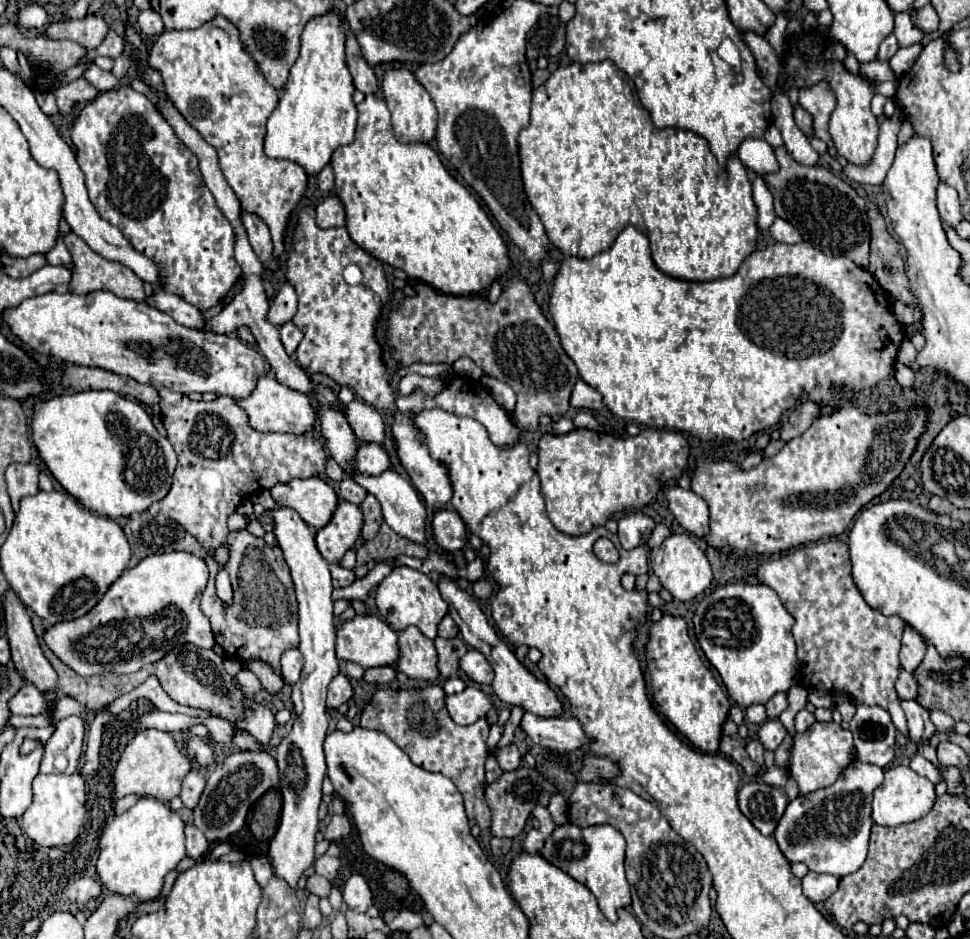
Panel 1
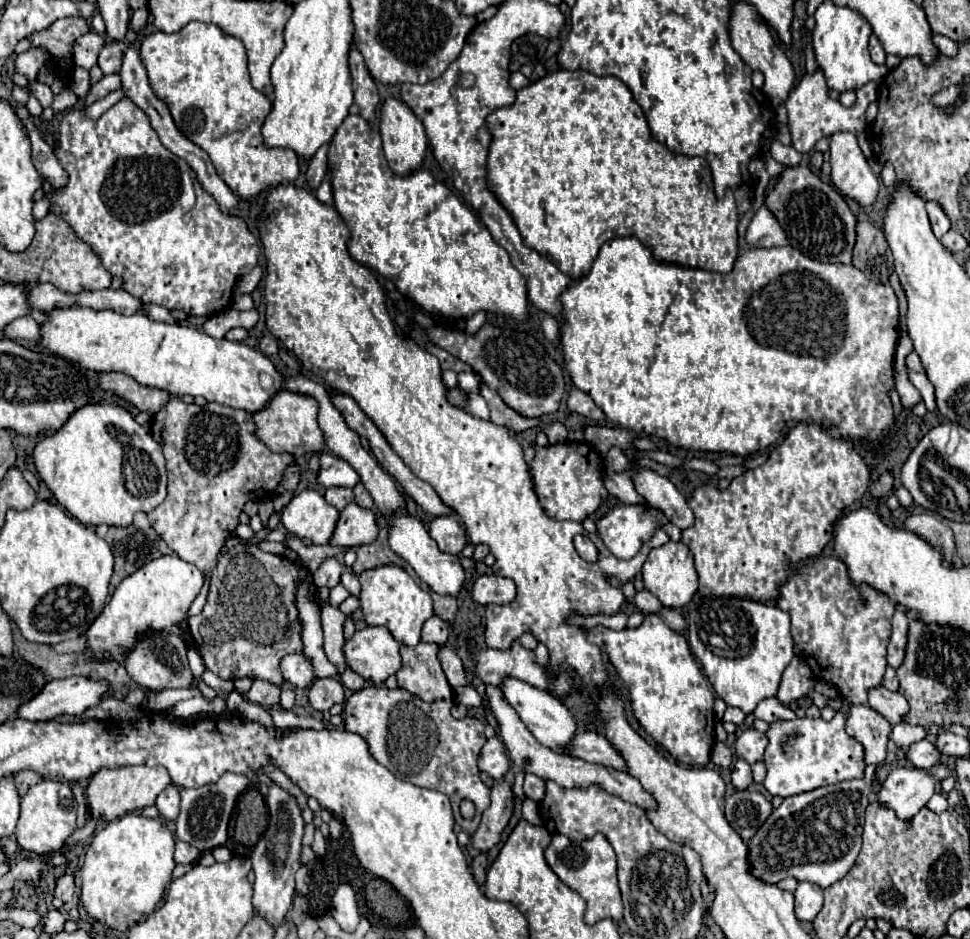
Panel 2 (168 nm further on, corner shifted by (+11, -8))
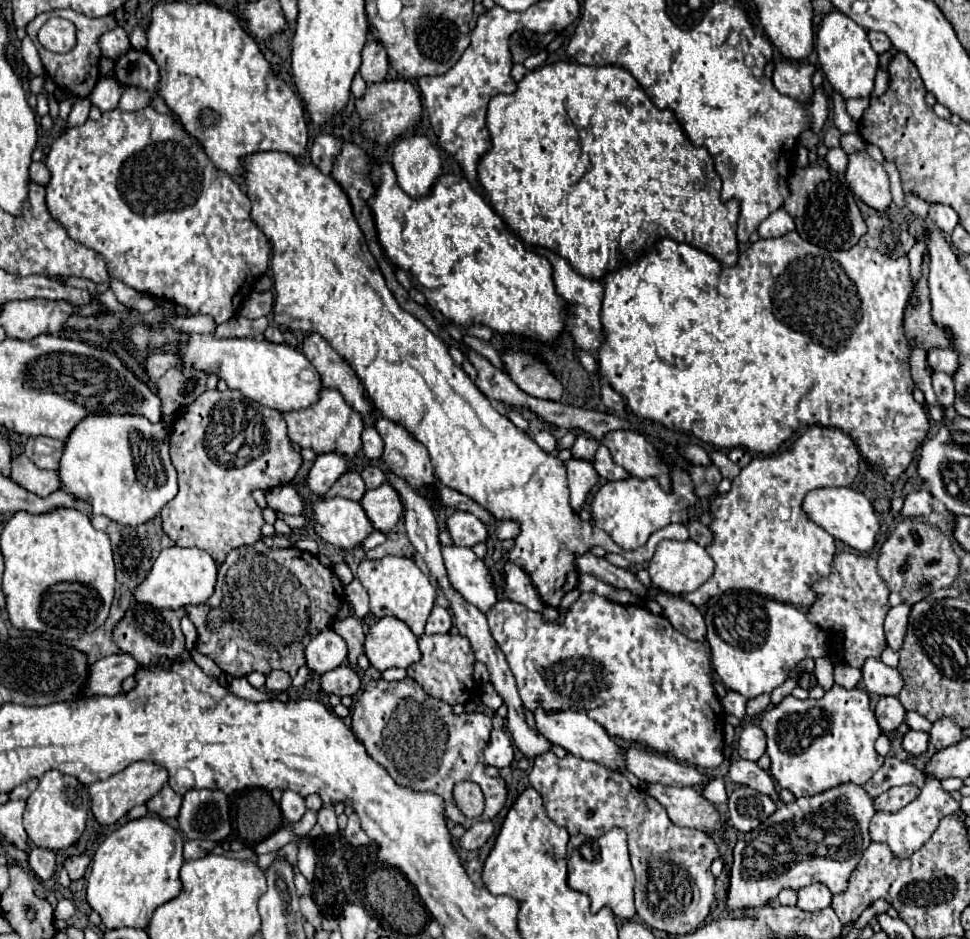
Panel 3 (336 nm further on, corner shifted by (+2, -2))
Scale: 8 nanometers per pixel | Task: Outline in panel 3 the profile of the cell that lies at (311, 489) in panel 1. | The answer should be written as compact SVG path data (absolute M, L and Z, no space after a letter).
M339 496L313 500L309 516L315 520L315 532L343 550L353 550L373 532L361 504Z

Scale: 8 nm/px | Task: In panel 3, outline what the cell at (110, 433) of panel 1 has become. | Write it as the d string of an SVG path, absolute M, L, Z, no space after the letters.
M95 414L85 416L65 440L59 460L59 480L69 494L87 502L93 514L103 514L125 526L139 526L159 514L177 494L177 472L169 458L169 432L163 422L149 422L141 414Z

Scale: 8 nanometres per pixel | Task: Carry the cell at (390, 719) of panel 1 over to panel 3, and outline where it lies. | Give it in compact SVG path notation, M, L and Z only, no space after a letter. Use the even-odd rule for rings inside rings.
M405 678L401 682L367 682L353 706L351 718L351 730L365 744L369 756L385 766L397 784L441 794L445 798L445 814L455 824L471 828L475 822L495 818L505 806L505 780L485 774L483 750L493 730L487 714L455 714L447 702L425 694L425 690L413 678ZM463 780L479 784L485 794L485 812L479 818L463 816L453 800L453 788Z

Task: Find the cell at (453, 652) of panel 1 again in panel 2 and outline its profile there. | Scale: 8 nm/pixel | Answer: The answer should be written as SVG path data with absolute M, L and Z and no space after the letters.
M448 646L440 648L440 662L442 662L442 668L444 668L446 678L448 678L452 688L460 688L460 686L468 684L464 664L462 664L462 660L458 658L458 654L452 648L448 648Z

